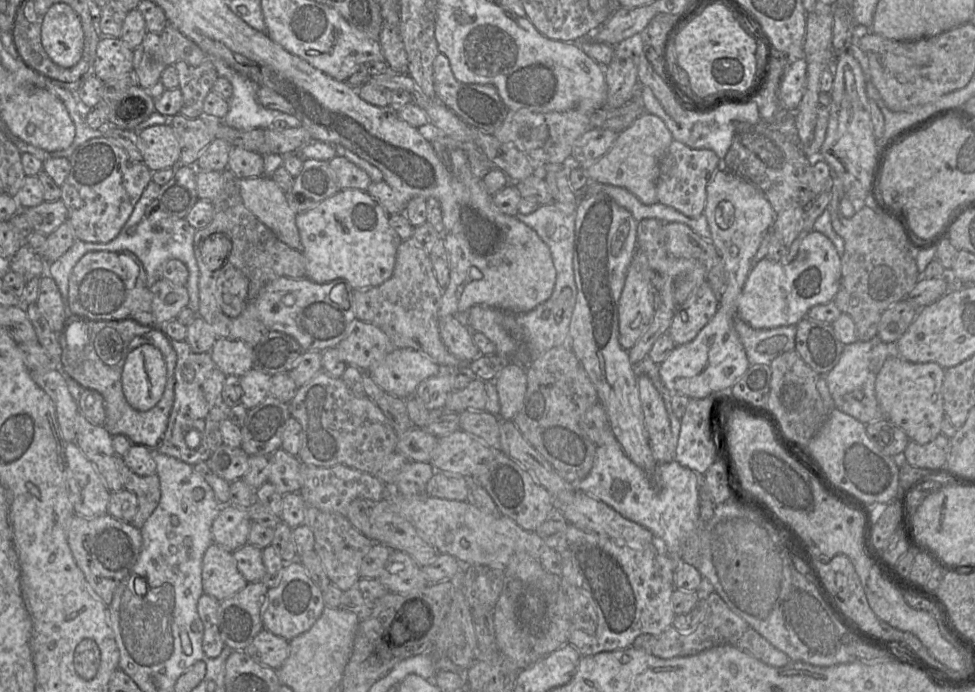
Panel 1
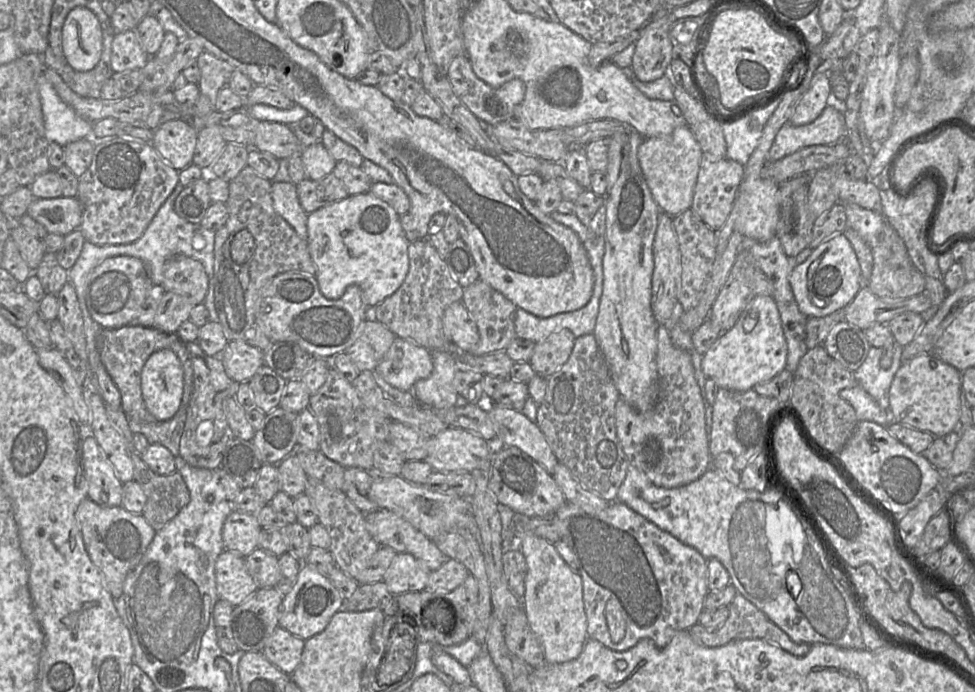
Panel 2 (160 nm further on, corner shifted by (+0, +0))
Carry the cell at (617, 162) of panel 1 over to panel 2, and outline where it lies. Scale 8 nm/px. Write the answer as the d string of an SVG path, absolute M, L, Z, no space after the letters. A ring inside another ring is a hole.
M687 126L676 128L667 136L644 137L638 145L637 157L653 198L662 213L676 216L691 208L704 153Z

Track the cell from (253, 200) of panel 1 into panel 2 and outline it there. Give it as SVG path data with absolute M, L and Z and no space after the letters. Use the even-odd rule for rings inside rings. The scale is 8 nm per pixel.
M272 181L271 197L276 213L290 224L299 237L306 239L308 213L299 202L297 187L291 182Z

